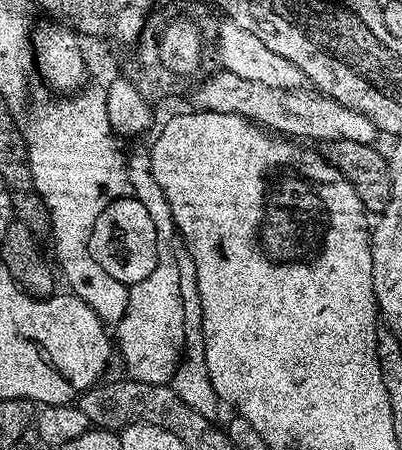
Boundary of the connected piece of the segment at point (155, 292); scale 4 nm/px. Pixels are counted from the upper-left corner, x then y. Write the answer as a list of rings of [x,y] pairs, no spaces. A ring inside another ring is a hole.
[[[145,150],[138,151],[128,159],[130,172],[130,191],[133,198],[148,209],[148,217],[156,225],[158,234],[158,264],[156,269],[144,281],[130,287],[128,309],[116,325],[116,347],[122,350],[122,359],[126,362],[125,374],[141,383],[169,384],[173,380],[178,364],[182,362],[182,352],[186,350],[184,337],[184,300],[180,297],[180,273],[176,269],[176,257],[170,247],[176,234],[172,209],[152,177],[150,156]]]

